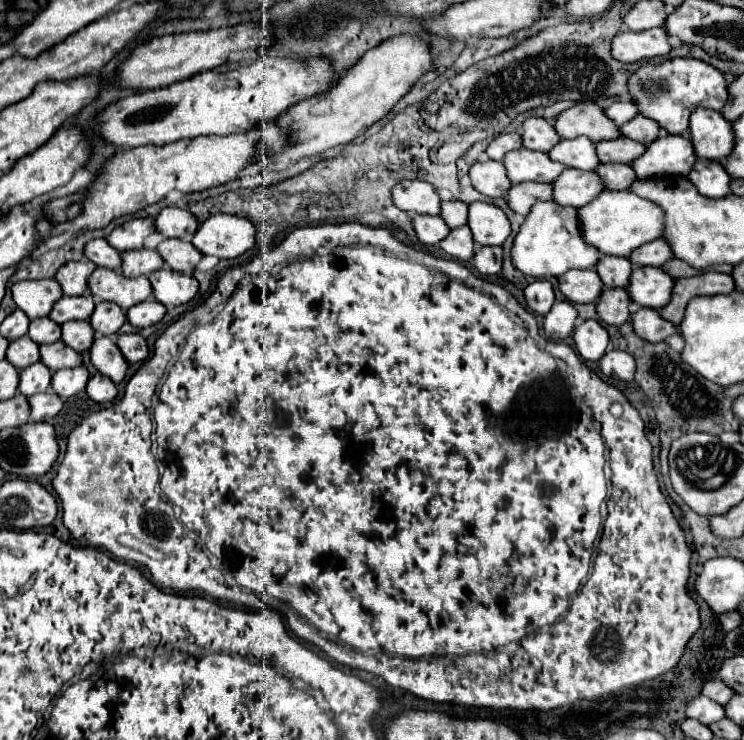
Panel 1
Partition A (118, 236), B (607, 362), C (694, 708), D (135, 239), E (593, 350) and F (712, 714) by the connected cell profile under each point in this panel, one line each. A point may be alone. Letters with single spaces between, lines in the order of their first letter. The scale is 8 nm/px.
A D
B
C F
E

